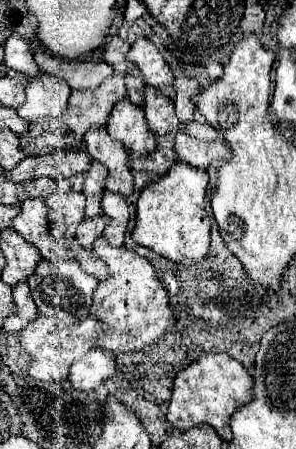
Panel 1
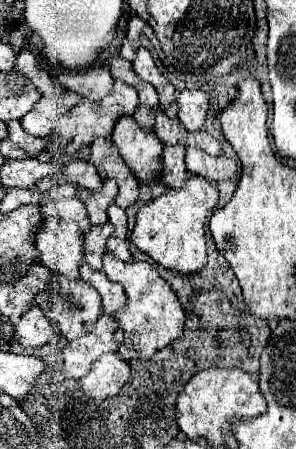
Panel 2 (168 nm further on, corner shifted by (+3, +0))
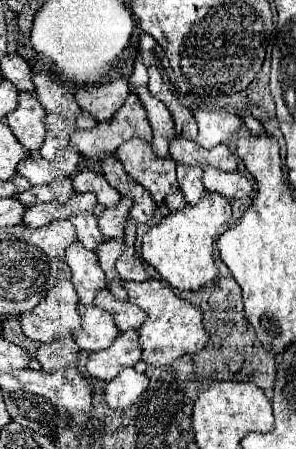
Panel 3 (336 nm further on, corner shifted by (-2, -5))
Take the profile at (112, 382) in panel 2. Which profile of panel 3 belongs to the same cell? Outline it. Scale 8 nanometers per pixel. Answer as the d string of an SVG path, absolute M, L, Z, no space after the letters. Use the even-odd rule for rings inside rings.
M125 367L115 379L107 381L105 399L111 409L129 409L135 399L149 387L145 373L135 371L135 367Z

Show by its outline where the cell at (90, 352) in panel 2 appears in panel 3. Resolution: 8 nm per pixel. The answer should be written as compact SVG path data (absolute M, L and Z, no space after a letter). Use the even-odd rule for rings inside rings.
M137 331L121 333L115 343L105 351L95 351L87 359L87 373L95 379L115 379L121 367L133 367L141 361L141 345Z

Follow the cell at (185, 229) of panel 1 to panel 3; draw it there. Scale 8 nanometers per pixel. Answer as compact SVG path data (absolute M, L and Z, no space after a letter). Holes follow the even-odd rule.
M205 193L201 203L187 205L181 211L173 211L159 225L149 229L141 243L143 259L153 265L159 275L179 291L197 291L217 281L217 267L213 261L213 247L221 233L229 229L231 203L217 193Z

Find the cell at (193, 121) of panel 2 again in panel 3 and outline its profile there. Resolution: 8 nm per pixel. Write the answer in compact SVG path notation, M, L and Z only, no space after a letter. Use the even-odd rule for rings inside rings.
M197 111L195 121L199 127L197 145L211 149L219 143L227 141L231 135L239 133L243 127L243 121L231 113L225 111Z

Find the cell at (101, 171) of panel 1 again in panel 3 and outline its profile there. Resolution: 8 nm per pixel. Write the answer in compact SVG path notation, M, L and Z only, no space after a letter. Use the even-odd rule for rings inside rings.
M121 197L121 201L115 207L109 207L103 211L103 215L99 217L99 227L107 239L123 239L131 205L133 205L133 199Z

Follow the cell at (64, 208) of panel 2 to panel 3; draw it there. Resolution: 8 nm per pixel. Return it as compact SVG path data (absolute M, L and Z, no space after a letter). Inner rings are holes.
M81 213L81 215L77 215L71 221L77 227L77 237L79 237L79 241L83 243L85 249L95 251L97 245L105 239L103 233L101 233L101 229L99 229L99 225L97 225L97 215L93 215L93 213Z

